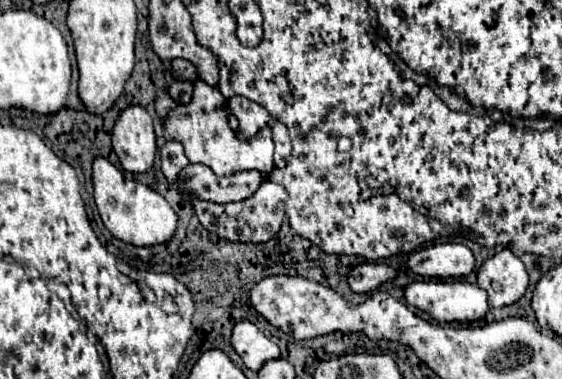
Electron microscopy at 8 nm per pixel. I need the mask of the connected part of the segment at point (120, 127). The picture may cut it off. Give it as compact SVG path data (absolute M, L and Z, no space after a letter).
M127 106L113 126L113 150L127 172L147 172L155 160L153 120L143 106Z

